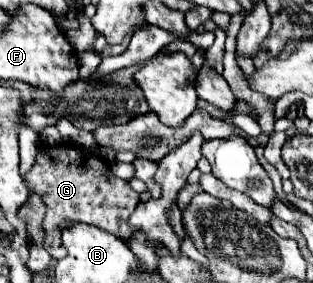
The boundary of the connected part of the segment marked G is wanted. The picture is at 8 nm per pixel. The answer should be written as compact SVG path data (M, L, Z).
M59 143L59 145L41 145L35 157L33 167L25 175L25 183L31 195L41 197L45 203L45 217L41 229L45 231L43 247L53 259L63 259L67 249L59 239L59 227L63 223L87 223L99 227L115 237L127 241L135 233L135 227L127 223L131 211L139 205L139 193L135 193L125 179L119 179L109 169L109 163L91 151L83 151L79 145Z

